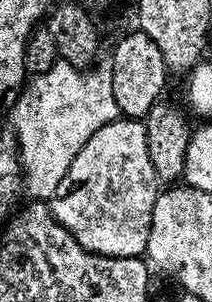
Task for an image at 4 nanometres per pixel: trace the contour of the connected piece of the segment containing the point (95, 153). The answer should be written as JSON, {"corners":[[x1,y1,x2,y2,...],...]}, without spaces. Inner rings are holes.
{"corners":[[120,117,109,125,101,125,101,129,85,141,85,149,73,157,73,165,69,165,69,173,65,173,61,185,57,185,57,193,50,199,49,206,55,220,86,251,109,257,139,257,147,250,153,205,160,190,161,182,149,159,144,120]]}

